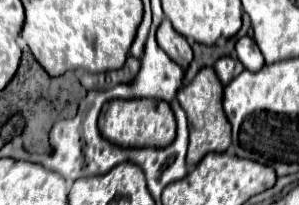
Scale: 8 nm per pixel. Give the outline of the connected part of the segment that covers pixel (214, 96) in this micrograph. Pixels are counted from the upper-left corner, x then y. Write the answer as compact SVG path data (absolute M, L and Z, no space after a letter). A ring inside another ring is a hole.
M204 67L198 71L192 83L184 85L178 91L178 101L182 109L188 115L188 127L190 127L190 145L188 145L188 167L196 167L202 157L210 151L226 151L232 143L232 127L224 115L222 109L222 95L224 95L224 85L220 83L216 71L212 67Z

